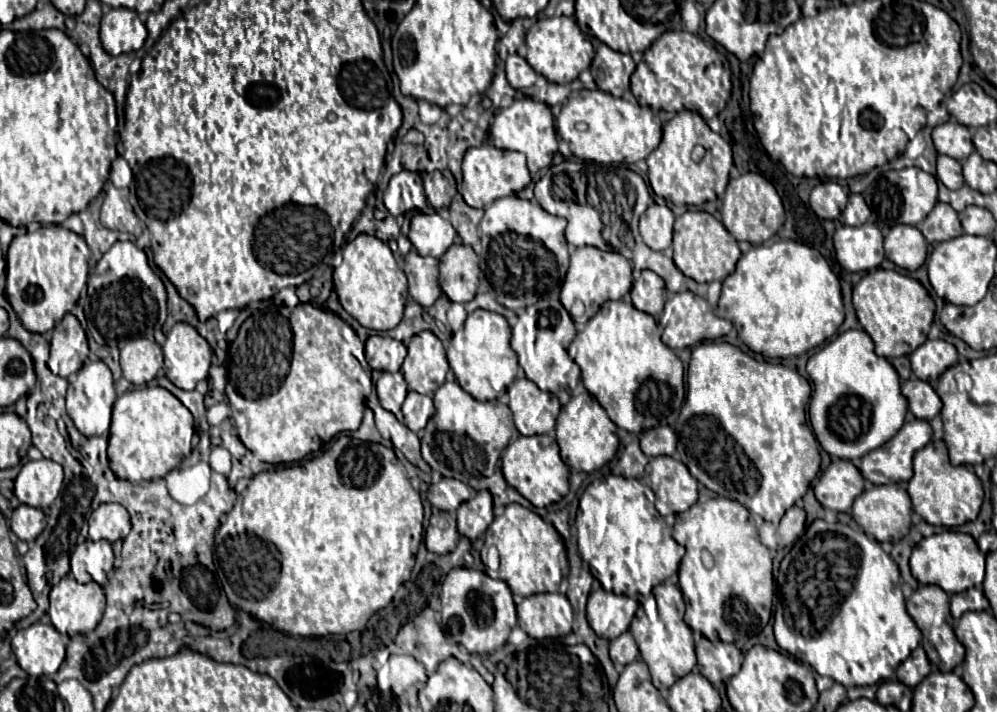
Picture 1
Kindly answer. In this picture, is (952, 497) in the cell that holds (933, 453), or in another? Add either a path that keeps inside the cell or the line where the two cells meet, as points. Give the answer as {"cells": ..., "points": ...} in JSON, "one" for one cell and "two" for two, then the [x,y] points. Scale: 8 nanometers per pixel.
{"cells":"one","points":[[941,475]]}

